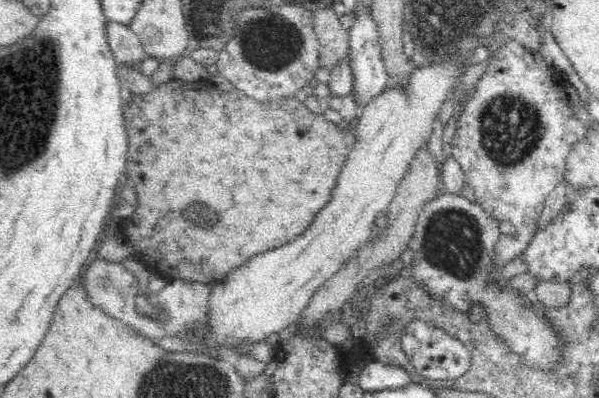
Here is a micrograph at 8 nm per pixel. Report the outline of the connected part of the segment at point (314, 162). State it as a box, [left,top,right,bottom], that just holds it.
[118,79,356,283]

